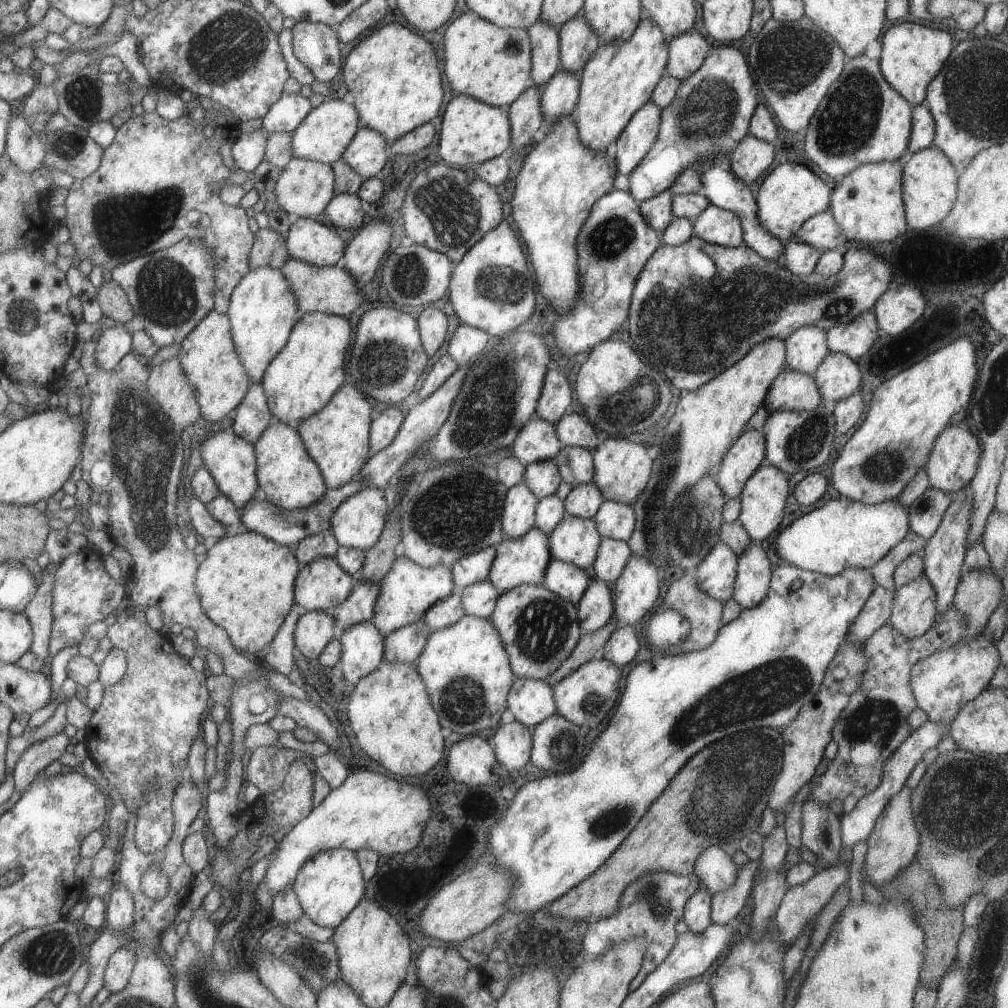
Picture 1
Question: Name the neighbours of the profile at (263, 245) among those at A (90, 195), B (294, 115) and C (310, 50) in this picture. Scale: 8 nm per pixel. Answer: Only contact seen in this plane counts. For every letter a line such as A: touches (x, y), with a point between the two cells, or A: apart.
A: touches (248, 251)
B: apart
C: apart

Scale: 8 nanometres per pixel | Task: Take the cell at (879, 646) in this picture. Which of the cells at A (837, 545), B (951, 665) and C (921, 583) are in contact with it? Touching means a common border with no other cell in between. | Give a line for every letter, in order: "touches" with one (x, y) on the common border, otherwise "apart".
A: apart
B: touches (916, 661)
C: touches (911, 636)

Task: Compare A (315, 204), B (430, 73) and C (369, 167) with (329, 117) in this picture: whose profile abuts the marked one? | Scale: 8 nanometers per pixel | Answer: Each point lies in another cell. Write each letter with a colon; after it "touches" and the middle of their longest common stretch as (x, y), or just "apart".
A: touches (311, 160)
B: touches (357, 114)
C: touches (349, 141)

